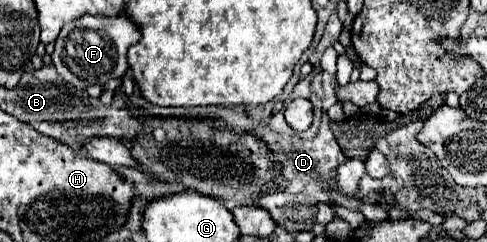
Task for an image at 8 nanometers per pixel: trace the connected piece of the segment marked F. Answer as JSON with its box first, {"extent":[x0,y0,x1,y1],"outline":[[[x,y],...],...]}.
{"extent":[52,16,140,88],"outline":[[[90,16],[66,24],[58,38],[52,54],[52,64],[58,74],[76,88],[88,88],[94,84],[106,84],[112,78],[122,78],[128,72],[126,52],[132,44],[140,40],[140,30],[130,18],[124,16]]]}

